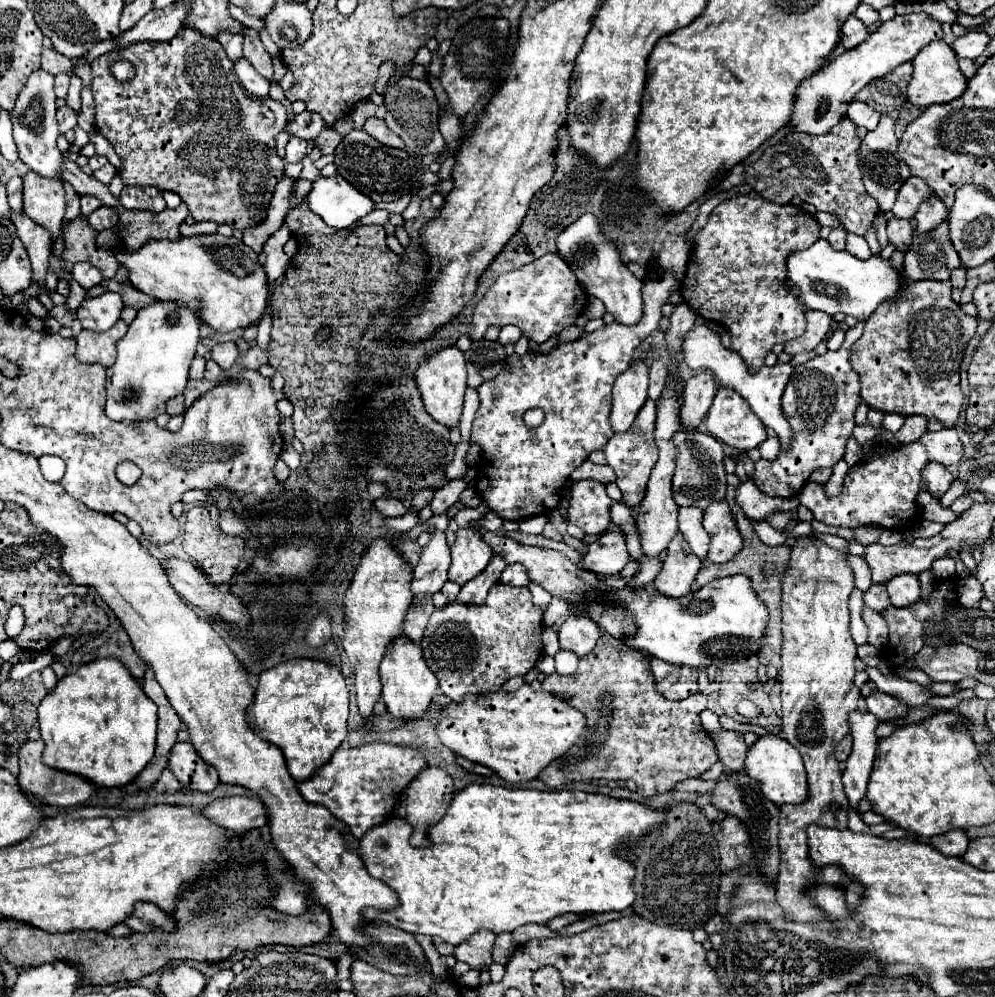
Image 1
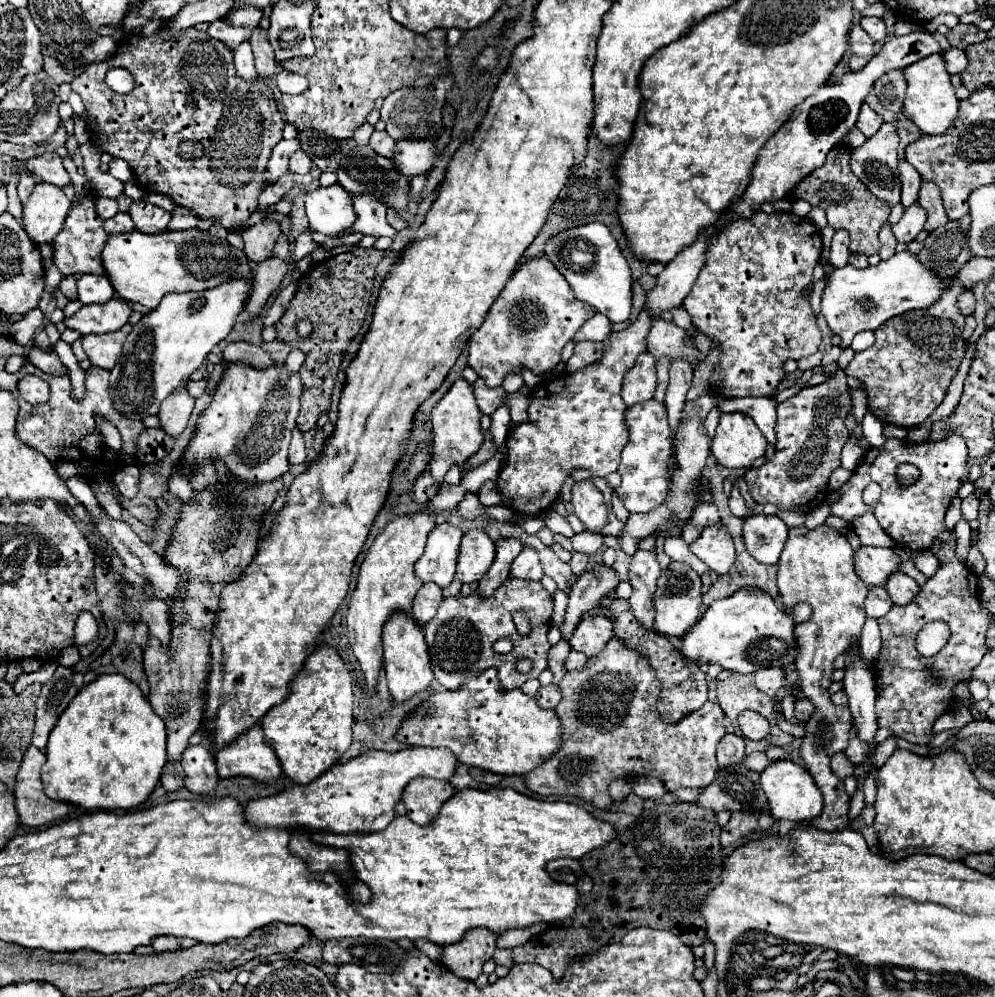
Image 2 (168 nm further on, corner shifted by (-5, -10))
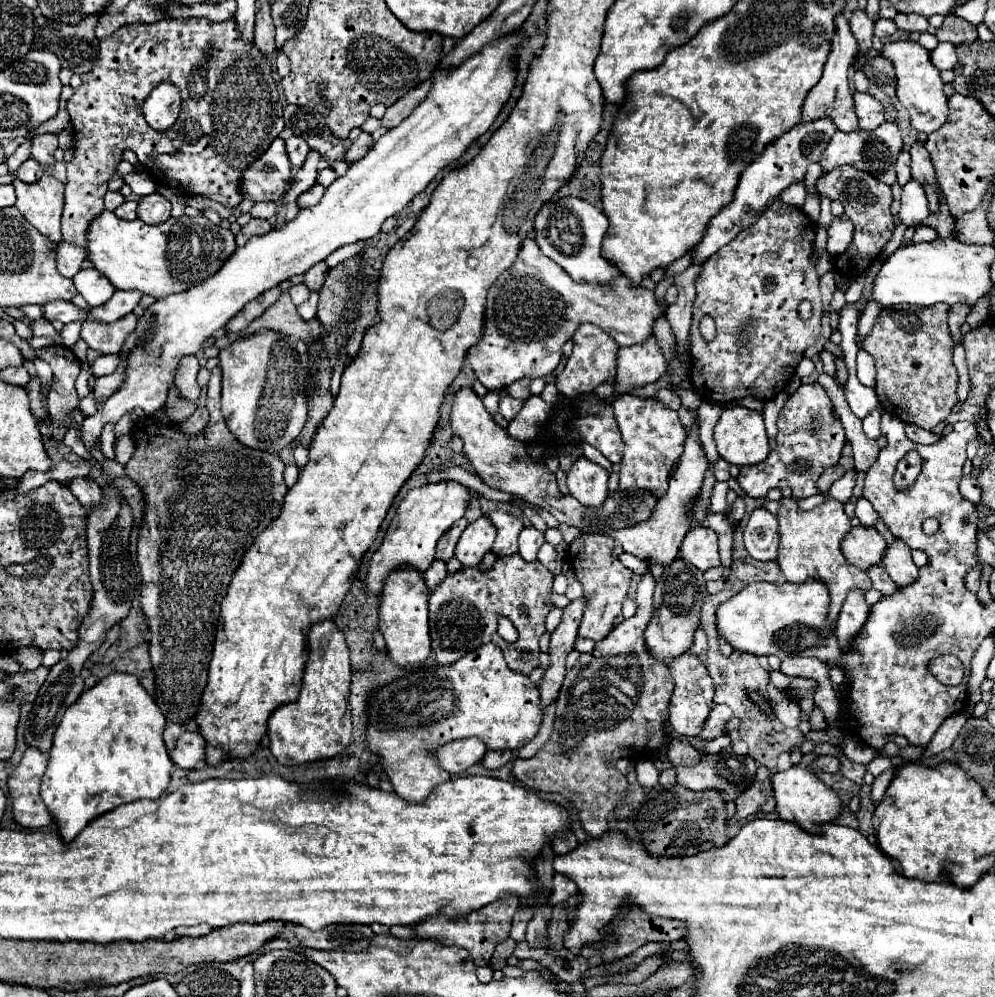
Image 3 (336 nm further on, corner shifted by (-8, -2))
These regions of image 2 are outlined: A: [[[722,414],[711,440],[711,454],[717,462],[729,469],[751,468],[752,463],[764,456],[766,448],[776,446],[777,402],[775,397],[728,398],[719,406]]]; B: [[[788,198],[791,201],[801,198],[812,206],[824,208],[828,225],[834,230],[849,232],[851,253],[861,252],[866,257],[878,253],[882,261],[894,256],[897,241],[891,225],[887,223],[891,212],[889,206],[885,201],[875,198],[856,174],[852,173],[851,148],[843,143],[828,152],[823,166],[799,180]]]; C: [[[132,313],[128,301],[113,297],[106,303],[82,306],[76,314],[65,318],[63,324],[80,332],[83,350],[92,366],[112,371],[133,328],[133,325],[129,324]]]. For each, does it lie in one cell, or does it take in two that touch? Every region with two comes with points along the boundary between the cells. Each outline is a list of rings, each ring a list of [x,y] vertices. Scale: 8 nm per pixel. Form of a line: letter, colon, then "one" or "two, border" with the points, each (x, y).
A: two, border (722, 413), (731, 411), (745, 412), (768, 443)
B: two, border (887, 224), (885, 223), (878, 231), (880, 242), (878, 252)
C: two, border (128, 323), (106, 333), (89, 333), (82, 336)

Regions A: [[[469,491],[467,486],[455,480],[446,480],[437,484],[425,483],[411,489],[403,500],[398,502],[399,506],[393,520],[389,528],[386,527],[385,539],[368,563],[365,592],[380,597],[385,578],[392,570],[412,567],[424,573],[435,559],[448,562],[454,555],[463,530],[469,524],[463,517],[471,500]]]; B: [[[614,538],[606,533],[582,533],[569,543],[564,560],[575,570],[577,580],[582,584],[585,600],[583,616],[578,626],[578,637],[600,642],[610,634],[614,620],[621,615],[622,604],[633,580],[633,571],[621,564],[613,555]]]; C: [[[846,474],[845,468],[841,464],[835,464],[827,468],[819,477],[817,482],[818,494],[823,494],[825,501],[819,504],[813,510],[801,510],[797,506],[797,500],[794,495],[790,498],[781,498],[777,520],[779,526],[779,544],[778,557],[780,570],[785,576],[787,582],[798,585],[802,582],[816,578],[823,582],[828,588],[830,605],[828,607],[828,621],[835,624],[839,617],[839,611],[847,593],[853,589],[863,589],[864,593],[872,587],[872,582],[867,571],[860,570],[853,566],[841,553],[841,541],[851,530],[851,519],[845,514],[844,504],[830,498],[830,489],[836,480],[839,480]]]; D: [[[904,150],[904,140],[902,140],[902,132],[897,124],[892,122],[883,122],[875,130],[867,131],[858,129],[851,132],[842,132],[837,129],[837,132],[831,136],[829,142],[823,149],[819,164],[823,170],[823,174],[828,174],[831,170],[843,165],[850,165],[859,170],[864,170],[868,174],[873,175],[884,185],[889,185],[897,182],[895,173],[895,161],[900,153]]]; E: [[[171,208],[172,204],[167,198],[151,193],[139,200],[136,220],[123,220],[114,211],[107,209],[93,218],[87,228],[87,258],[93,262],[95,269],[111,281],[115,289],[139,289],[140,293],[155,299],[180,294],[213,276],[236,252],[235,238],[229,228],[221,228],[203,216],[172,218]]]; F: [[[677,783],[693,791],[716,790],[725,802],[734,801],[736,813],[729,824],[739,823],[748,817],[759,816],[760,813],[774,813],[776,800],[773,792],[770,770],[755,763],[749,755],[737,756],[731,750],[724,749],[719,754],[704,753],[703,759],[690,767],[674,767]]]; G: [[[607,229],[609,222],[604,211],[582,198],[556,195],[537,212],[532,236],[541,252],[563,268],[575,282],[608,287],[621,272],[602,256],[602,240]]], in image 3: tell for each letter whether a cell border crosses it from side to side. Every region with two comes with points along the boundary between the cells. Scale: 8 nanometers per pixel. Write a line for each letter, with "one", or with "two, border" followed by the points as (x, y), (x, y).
A: two, border (463, 517), (436, 542), (434, 556), (436, 558)
B: one
C: one
D: one
E: two, border (138, 216), (149, 224), (159, 223), (170, 217)
F: two, border (758, 765), (754, 779), (734, 801)
G: one

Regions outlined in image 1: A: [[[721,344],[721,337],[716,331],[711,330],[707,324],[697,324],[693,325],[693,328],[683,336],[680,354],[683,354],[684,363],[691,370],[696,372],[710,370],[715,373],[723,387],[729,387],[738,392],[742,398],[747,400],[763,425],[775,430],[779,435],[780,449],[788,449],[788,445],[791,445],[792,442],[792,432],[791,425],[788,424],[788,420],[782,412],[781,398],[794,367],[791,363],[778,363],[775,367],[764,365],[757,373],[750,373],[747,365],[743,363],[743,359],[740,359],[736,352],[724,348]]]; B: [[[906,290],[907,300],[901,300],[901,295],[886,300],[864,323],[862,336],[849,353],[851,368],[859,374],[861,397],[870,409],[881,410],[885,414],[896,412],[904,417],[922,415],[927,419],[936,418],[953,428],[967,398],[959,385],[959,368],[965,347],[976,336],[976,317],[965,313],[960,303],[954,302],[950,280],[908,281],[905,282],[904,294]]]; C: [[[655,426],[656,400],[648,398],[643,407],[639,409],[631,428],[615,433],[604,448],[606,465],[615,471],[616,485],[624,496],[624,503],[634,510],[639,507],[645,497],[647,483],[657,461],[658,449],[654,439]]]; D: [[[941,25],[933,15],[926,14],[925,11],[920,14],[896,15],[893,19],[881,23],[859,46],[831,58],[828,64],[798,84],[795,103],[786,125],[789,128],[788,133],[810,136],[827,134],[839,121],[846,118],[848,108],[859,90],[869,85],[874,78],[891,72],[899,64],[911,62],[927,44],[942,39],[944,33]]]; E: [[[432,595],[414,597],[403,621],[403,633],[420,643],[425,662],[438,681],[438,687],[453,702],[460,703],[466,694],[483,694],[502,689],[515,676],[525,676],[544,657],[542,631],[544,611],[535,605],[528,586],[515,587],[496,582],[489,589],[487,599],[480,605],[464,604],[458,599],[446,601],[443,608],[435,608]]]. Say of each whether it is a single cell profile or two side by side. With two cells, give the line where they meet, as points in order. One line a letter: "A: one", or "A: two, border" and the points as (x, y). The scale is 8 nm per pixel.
A: one
B: one
C: one
D: one
E: two, border (436, 609), (428, 618), (420, 642)

